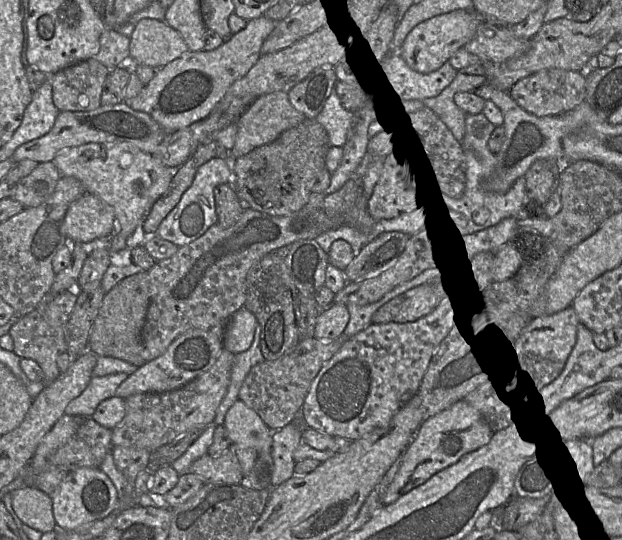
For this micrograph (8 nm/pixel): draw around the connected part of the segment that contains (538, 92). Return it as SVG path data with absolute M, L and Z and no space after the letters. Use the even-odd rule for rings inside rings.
M542 69L520 79L508 93L521 108L530 114L538 117L559 115L573 110L585 101L586 75L582 71Z

